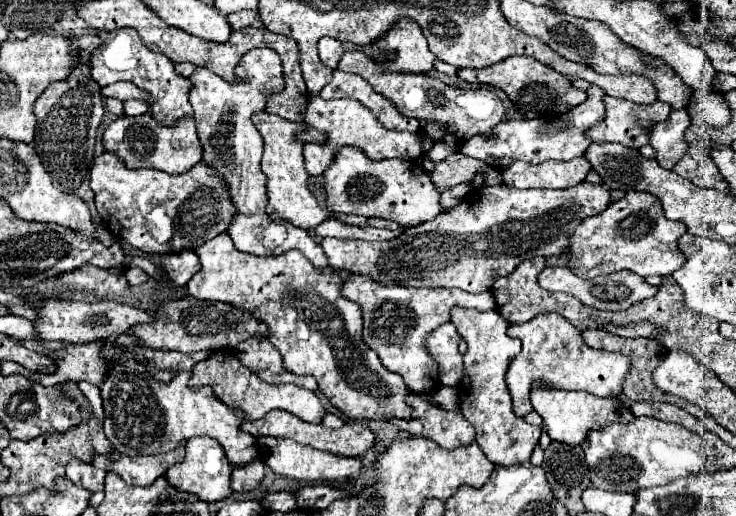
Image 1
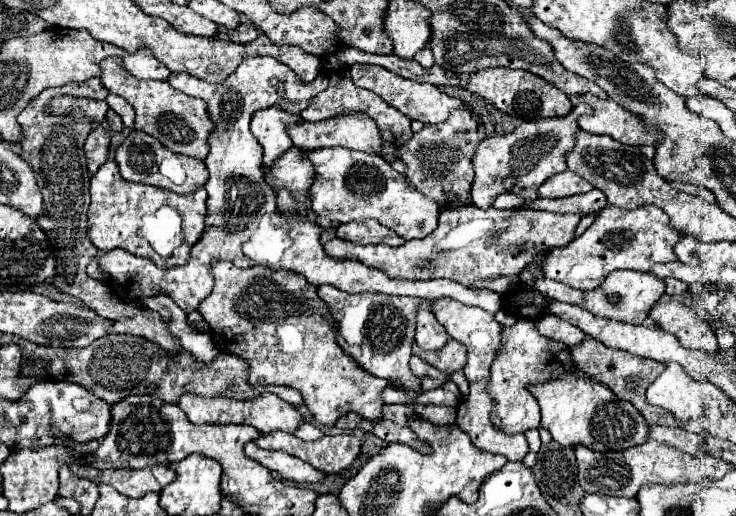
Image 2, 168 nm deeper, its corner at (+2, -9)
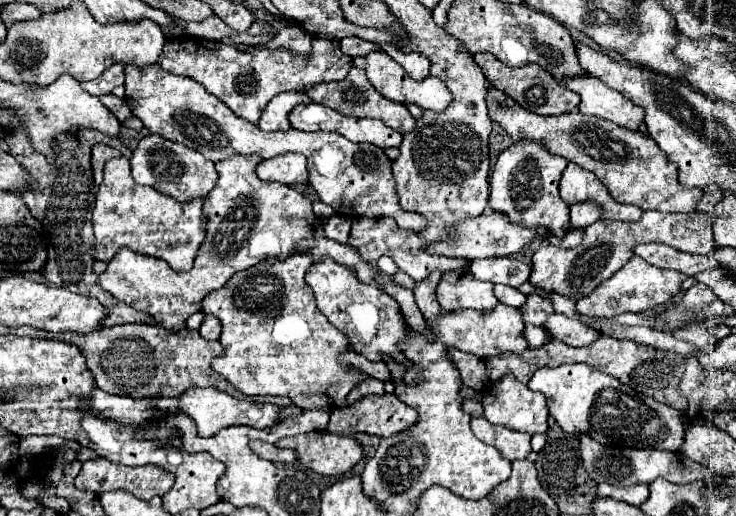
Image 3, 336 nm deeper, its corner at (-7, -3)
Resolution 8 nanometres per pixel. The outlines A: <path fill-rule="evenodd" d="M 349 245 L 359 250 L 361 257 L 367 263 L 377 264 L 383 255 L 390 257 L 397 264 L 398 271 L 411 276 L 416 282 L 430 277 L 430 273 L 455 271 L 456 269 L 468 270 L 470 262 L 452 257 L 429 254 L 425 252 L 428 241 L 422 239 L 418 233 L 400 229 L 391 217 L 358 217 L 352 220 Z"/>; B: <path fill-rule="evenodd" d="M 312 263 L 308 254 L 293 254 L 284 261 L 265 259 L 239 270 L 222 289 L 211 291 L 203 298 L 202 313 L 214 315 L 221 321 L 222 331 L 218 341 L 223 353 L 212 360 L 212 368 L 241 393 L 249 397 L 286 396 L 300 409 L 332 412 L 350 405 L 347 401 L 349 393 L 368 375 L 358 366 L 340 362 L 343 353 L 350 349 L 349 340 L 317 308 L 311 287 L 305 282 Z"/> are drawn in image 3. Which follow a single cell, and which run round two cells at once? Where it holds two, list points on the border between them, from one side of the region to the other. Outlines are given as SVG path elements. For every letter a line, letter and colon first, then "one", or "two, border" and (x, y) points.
A: one
B: one

